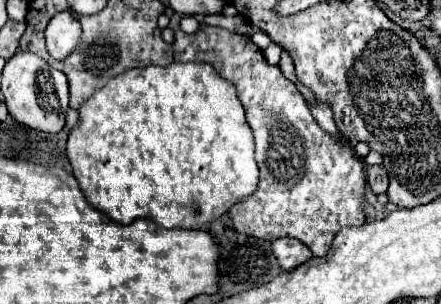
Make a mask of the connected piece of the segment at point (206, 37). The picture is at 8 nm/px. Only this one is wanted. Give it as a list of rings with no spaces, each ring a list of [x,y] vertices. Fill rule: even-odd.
[[[201,25],[191,35],[177,31],[173,51],[175,51],[175,61],[209,63],[215,67],[215,71],[221,77],[231,81],[237,87],[239,101],[247,115],[247,123],[255,133],[255,145],[257,145],[255,159],[261,171],[259,185],[255,193],[251,193],[243,201],[237,201],[229,211],[233,225],[239,233],[267,241],[275,241],[281,237],[295,237],[301,243],[307,243],[307,247],[313,249],[315,257],[323,257],[331,249],[333,237],[341,227],[359,227],[365,223],[363,199],[365,199],[367,177],[365,177],[363,161],[355,155],[355,151],[347,143],[335,139],[317,125],[315,117],[309,111],[309,105],[305,103],[297,87],[281,75],[279,67],[273,67],[265,61],[263,51],[247,35],[239,35],[223,27]]]

